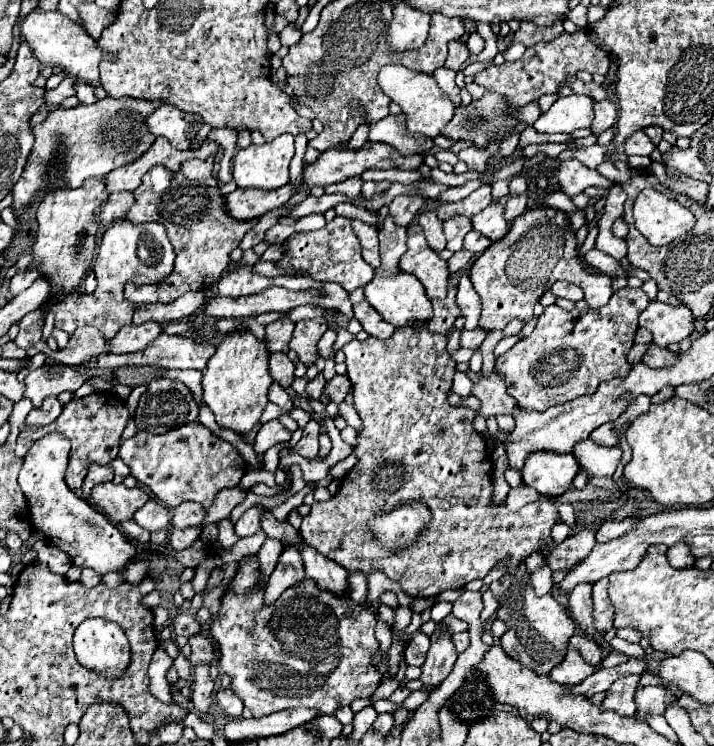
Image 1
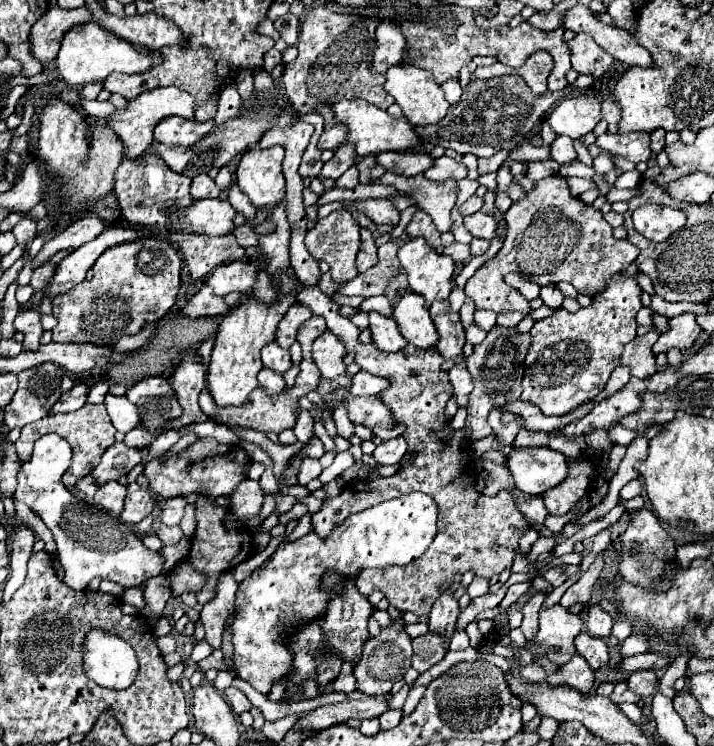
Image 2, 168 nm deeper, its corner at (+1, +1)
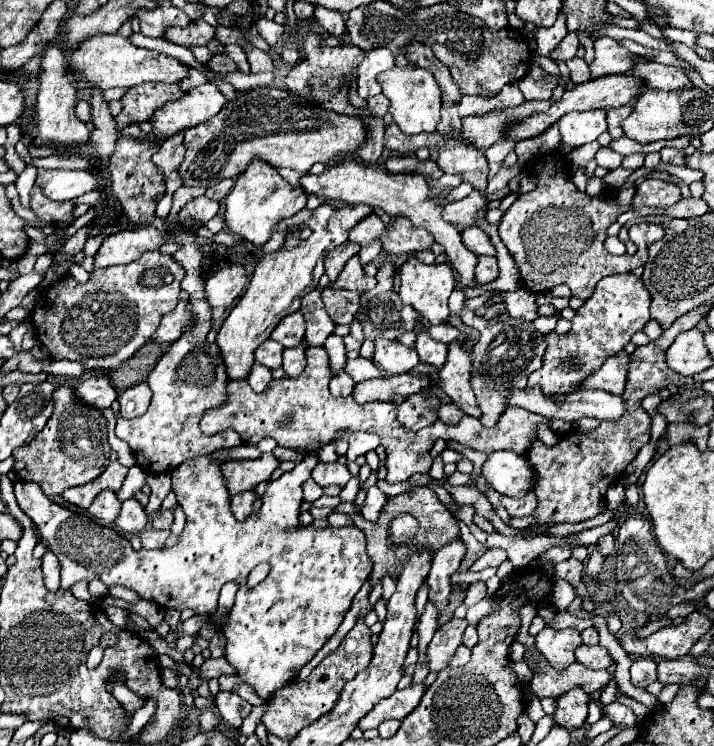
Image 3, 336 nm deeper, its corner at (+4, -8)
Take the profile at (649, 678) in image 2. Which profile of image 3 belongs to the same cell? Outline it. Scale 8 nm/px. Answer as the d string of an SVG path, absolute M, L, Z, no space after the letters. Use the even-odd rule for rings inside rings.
M641 658L641 660L635 660L633 666L631 666L631 684L645 690L651 682L657 680L657 672L655 672L657 664L649 658Z

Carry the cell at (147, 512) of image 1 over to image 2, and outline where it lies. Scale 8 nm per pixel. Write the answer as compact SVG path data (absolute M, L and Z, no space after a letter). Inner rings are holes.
M134 485L132 489L128 487L126 499L124 499L124 511L122 511L122 521L126 523L138 523L146 515L150 515L154 509L154 497L150 489Z

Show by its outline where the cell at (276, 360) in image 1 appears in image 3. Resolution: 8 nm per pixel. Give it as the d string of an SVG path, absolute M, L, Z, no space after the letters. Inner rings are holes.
M265 340L257 352L255 352L255 360L263 366L267 366L269 370L277 370L281 368L281 352L283 352L283 346L277 344L275 340Z

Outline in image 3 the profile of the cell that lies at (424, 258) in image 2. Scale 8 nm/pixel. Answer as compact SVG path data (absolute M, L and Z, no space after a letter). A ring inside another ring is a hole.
M415 256L407 258L401 268L399 268L399 296L403 304L413 306L421 316L425 316L429 320L429 324L443 324L449 318L449 308L447 308L447 300L449 294L455 288L455 276L449 264L433 264L427 266L423 262L419 262Z

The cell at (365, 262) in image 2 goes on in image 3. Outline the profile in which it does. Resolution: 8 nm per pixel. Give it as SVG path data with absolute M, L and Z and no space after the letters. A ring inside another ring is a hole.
M355 254L347 266L343 268L343 272L339 274L339 278L335 282L331 282L329 286L331 288L345 288L345 290L355 290L355 292L365 292L365 290L371 290L375 288L377 280L367 276L361 262L359 262L359 256Z

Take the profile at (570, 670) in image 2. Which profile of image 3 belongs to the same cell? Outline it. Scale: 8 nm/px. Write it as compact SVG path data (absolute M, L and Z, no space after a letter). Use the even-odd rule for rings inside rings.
M571 688L563 696L559 696L555 702L553 720L569 730L583 726L587 720L587 700L589 696L581 688Z

